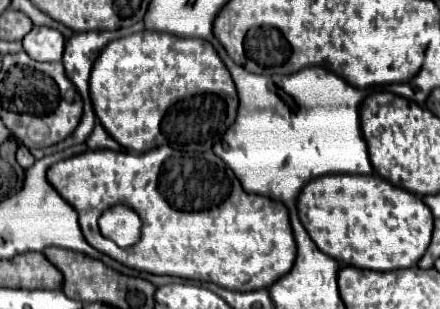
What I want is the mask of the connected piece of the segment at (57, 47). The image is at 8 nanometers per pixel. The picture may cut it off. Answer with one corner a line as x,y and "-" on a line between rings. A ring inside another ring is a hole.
35,26
23,38
25,52
39,62
59,62
63,56
63,44
65,40
61,32
47,26

